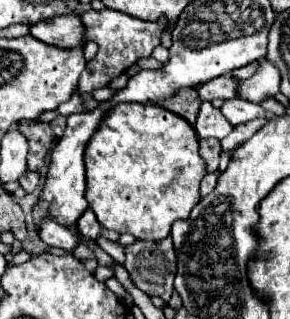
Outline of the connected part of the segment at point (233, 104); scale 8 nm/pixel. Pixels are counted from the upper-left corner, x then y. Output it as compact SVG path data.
M227 99L227 101L223 101L221 113L227 117L227 121L231 121L231 125L247 123L247 121L251 121L255 117L273 119L273 115L267 115L267 111L263 111L259 105L247 103L243 99Z

